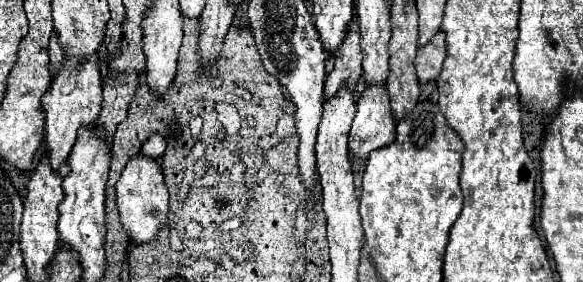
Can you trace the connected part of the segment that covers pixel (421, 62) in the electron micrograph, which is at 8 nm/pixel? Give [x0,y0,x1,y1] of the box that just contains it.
[415,30,445,82]

